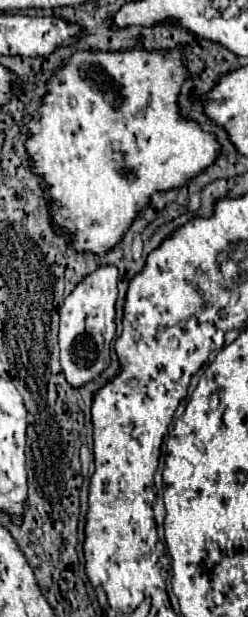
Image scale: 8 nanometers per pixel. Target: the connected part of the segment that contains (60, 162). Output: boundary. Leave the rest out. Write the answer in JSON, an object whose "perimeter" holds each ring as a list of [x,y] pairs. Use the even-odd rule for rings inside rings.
{"perimeter":[[[134,48],[130,52],[74,52],[68,60],[66,60],[66,68],[56,72],[50,82],[48,82],[48,94],[42,100],[40,106],[40,120],[30,120],[28,122],[28,130],[30,136],[26,140],[26,152],[30,156],[30,164],[32,170],[40,176],[46,178],[46,194],[52,200],[52,218],[56,222],[56,226],[66,228],[68,232],[74,234],[74,248],[82,250],[82,252],[96,252],[96,254],[106,254],[108,250],[112,250],[124,236],[124,232],[128,230],[128,226],[132,224],[132,220],[138,216],[138,210],[144,210],[150,204],[150,194],[154,194],[156,190],[170,190],[170,188],[180,188],[184,184],[188,184],[188,180],[196,174],[200,174],[204,168],[208,168],[210,164],[214,164],[214,160],[220,154],[220,144],[216,140],[214,134],[204,132],[198,128],[196,122],[186,120],[180,116],[180,108],[178,108],[178,92],[180,92],[180,84],[186,78],[188,68],[182,64],[180,58],[180,48],[174,48],[170,54],[160,54],[160,52],[150,52],[146,54],[142,48]]]}

